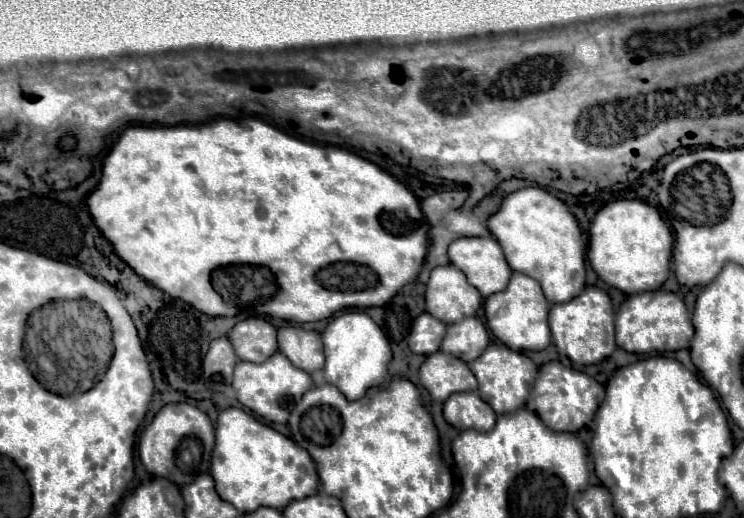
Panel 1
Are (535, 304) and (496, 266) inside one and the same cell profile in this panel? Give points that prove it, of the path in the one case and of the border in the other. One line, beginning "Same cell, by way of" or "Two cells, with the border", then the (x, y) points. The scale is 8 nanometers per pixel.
Two cells, with the border (483, 300), (507, 289), (508, 281), (514, 273)

